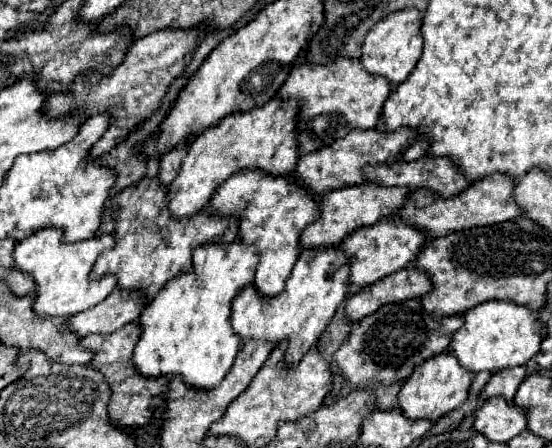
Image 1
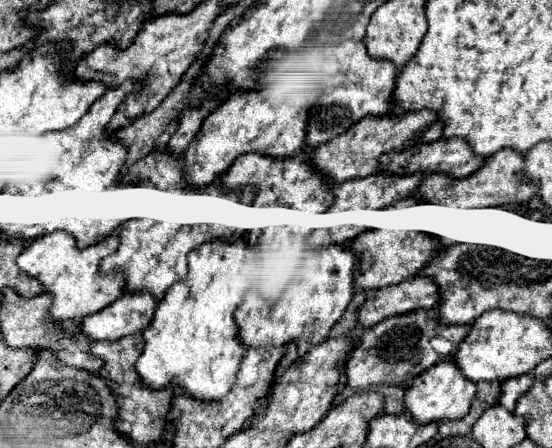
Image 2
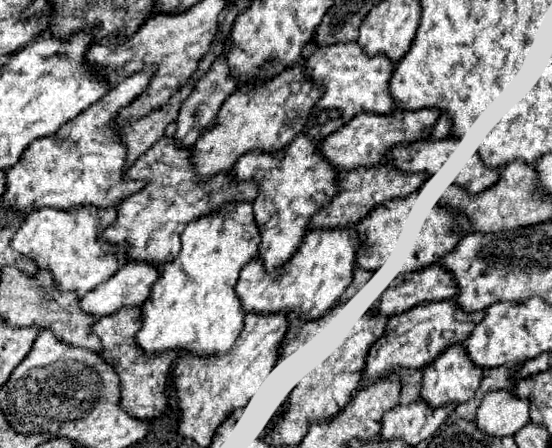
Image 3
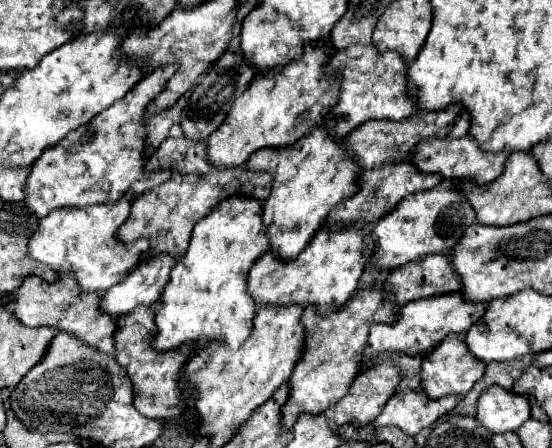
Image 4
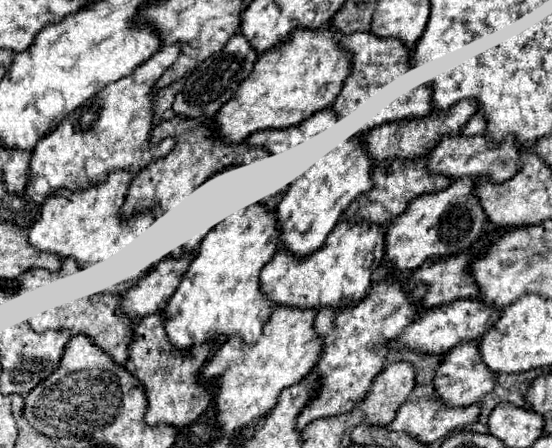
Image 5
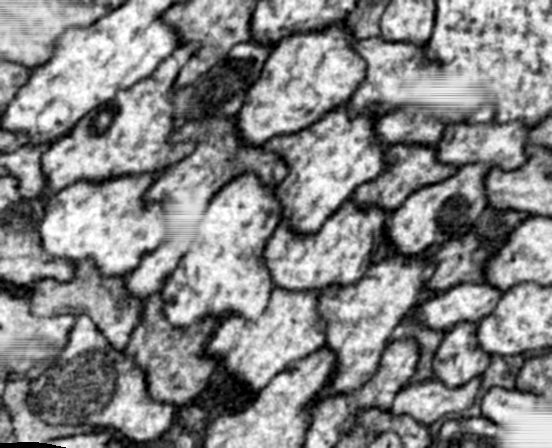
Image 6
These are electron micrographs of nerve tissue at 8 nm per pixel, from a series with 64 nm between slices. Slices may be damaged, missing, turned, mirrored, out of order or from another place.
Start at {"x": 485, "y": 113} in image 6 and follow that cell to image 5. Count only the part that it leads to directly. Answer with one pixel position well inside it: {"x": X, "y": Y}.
{"x": 474, "y": 128}

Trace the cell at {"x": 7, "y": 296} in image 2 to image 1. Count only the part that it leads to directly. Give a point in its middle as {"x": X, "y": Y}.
{"x": 15, "y": 326}

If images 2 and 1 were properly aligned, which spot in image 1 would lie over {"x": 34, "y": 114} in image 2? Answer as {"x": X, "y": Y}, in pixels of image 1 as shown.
{"x": 33, "y": 130}

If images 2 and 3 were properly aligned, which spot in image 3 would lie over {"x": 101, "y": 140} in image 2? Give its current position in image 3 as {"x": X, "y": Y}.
{"x": 90, "y": 147}

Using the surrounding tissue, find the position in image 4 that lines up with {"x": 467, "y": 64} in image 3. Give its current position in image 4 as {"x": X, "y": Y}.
{"x": 475, "y": 70}

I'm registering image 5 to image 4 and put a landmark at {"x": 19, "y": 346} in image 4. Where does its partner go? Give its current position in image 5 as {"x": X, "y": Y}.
{"x": 25, "y": 356}

